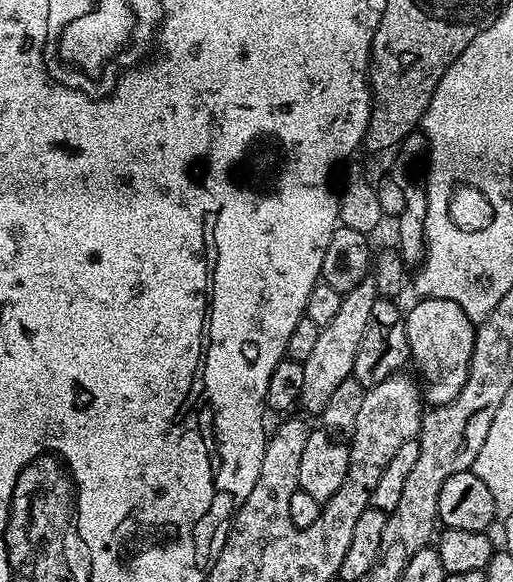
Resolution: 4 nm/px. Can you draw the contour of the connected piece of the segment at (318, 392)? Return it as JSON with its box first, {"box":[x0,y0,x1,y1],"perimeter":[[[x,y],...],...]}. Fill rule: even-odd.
{"box":[299,279,376,415],"perimeter":[[[368,279],[357,283],[357,287],[353,287],[353,291],[343,294],[337,316],[328,325],[320,328],[317,344],[313,346],[309,359],[302,361],[305,376],[301,386],[299,405],[305,412],[315,413],[315,415],[322,414],[325,403],[329,403],[329,398],[332,397],[336,387],[346,377],[354,374],[357,347],[361,343],[361,339],[365,339],[365,331],[371,322],[373,303],[376,299],[374,280]]]}

